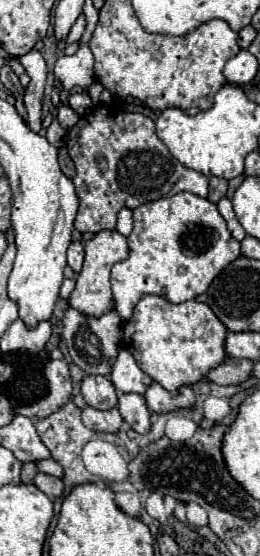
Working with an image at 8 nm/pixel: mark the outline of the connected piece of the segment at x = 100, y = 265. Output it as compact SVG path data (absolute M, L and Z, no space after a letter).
M101 231L93 239L89 239L85 243L85 263L83 263L83 269L79 271L77 285L75 285L73 293L69 295L69 307L77 309L79 313L89 315L89 317L101 317L103 313L113 311L115 303L113 303L109 273L111 273L111 267L115 263L123 261L127 255L129 255L127 237L123 237L117 231Z

